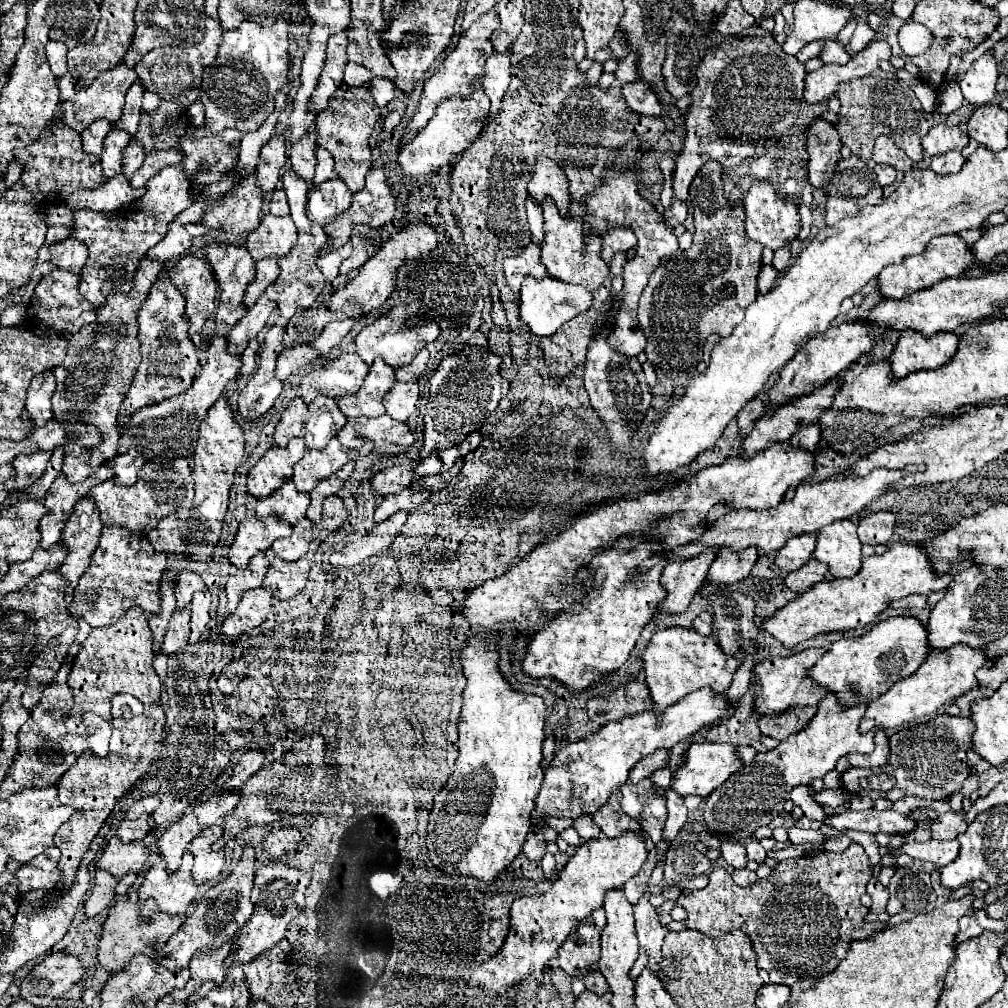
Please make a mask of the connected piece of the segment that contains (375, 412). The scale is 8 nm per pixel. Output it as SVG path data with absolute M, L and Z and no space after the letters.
M376 360L370 366L370 372L360 388L358 394L354 396L344 396L338 400L338 408L346 418L376 418L386 414L382 406L388 388L396 382L394 378L394 368L386 368L380 360Z

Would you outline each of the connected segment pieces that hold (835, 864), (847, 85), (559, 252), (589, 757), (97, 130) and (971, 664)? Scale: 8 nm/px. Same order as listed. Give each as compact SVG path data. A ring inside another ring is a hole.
M850 844L846 852L820 852L798 860L782 860L772 876L758 880L750 888L734 884L724 868L710 872L710 882L702 890L680 894L678 904L688 912L686 928L698 930L710 938L732 930L748 934L752 940L758 968L782 970L800 978L818 978L844 958L852 940L868 938L886 924L866 922L868 908L860 904L866 884L872 878L872 866L860 844Z
M874 72L860 80L842 82L836 96L840 100L836 130L842 138L842 144L846 144L860 160L868 162L872 158L874 142L882 134L890 136L904 152L924 152L920 140L930 130L926 112L922 110L912 88L906 86L902 80L896 80L894 74L884 78L882 72Z
M544 200L542 210L544 210L546 238L544 238L540 256L544 260L548 276L552 276L560 282L568 282L568 284L582 284L588 292L598 290L602 286L602 282L606 280L606 276L610 274L608 264L600 258L602 240L590 238L588 244L584 244L584 224L582 224L582 220L572 218L572 216L562 216L552 200ZM584 248L586 248L586 254L582 254Z
M700 688L680 698L680 702L670 704L662 712L662 716L656 716L654 712L628 716L620 722L604 724L598 732L592 732L584 740L562 746L544 772L542 790L536 798L536 808L530 814L532 824L548 816L578 818L584 812L594 814L608 802L610 794L628 780L628 774L636 762L652 754L656 748L670 750L682 738L700 732L700 728L710 728L712 724L718 724L728 712L732 712L732 708L722 694L716 696L716 692L708 688ZM576 788L582 788L578 798L574 798Z
M96 120L94 124L90 124L84 132L82 132L82 148L88 154L94 154L100 158L102 146L104 146L104 138L108 134L108 130L112 128L112 124L108 120Z
M956 644L948 650L930 652L928 658L924 660L924 664L916 670L916 674L896 682L884 696L880 696L868 704L868 708L860 720L858 732L866 734L872 728L888 730L888 728L896 728L906 722L912 722L916 718L934 714L942 704L950 702L952 698L962 696L964 692L968 692L972 688L978 688L976 670L986 664L988 664L988 656L982 650L970 648L966 644Z

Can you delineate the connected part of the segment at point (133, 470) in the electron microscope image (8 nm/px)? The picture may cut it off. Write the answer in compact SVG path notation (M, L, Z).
M130 448L126 454L118 454L116 458L108 460L108 466L116 474L114 480L116 480L118 486L132 486L136 482L138 470L144 464L146 464L146 458L136 448Z

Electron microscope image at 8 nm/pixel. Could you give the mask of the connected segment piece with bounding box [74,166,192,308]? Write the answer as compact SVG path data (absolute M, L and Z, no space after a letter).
M168 166L149 180L146 193L140 199L112 214L98 214L94 210L74 212L74 238L90 248L88 262L80 272L80 292L96 306L104 306L110 294L128 294L134 284L136 268L144 254L156 246L168 232L168 224L192 204L190 182L182 176L180 166Z

